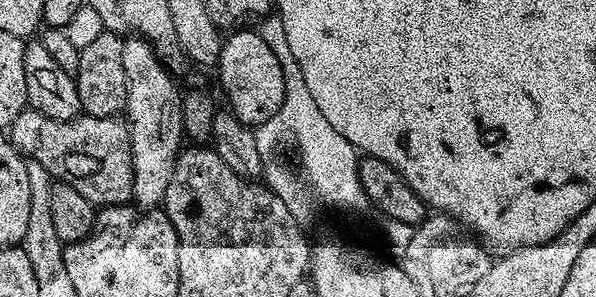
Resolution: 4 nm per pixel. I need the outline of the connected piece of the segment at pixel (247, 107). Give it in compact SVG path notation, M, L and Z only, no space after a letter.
M239 28L222 39L217 70L223 94L227 97L230 113L244 126L265 124L281 108L285 100L285 76L281 76L281 64L269 49L269 44L254 29Z

